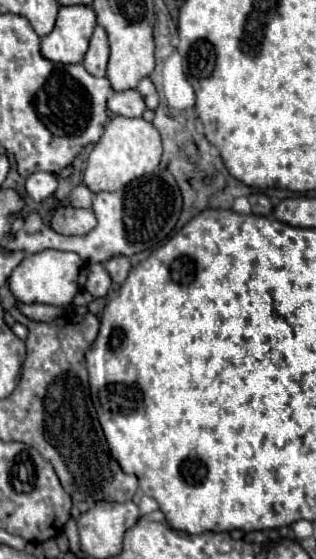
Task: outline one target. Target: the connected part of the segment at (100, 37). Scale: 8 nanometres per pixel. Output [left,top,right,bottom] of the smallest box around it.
[83,27,109,77]

